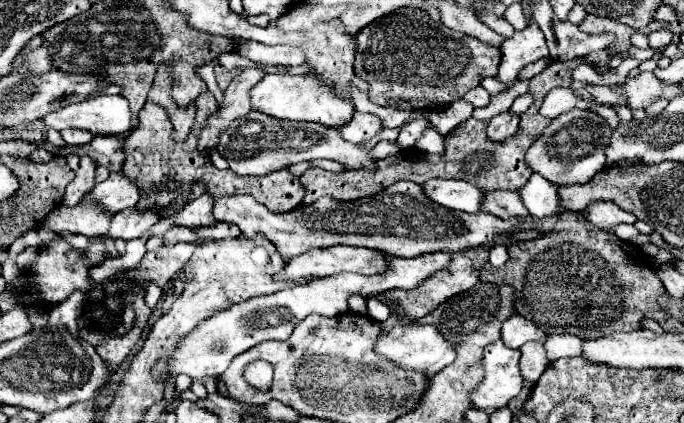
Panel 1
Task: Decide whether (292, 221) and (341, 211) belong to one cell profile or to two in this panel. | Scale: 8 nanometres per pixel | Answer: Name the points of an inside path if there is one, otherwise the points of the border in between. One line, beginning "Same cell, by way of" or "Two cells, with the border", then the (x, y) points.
Same cell, by way of (316, 216)

